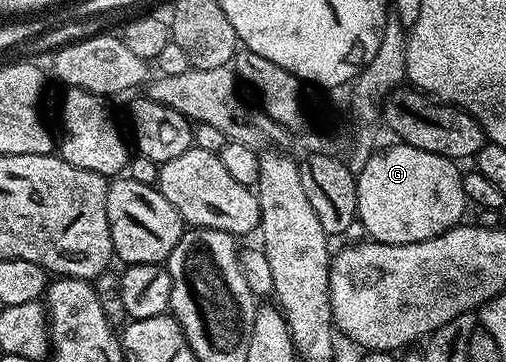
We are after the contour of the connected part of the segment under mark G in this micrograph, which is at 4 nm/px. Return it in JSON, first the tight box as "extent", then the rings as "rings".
{"extent":[356,141,468,245],"rings":[[[401,141],[395,147],[383,146],[364,165],[362,172],[356,175],[358,181],[358,218],[357,222],[367,231],[375,243],[404,245],[416,241],[428,241],[449,227],[457,227],[463,222],[462,214],[468,210],[466,194],[462,188],[463,172],[458,171],[459,164],[443,155],[428,153],[416,149]]]}

